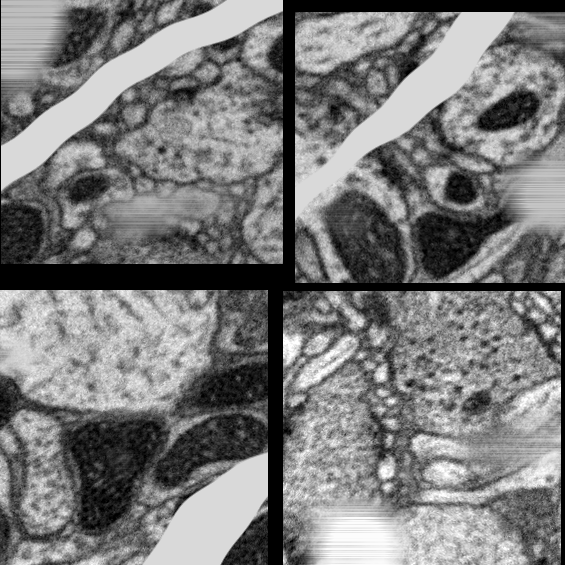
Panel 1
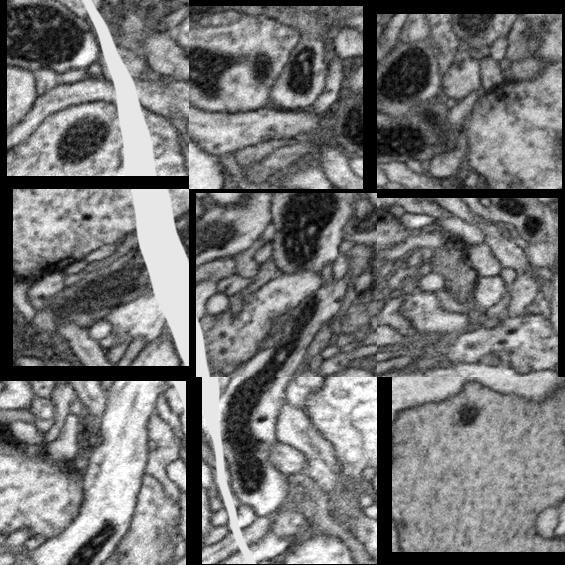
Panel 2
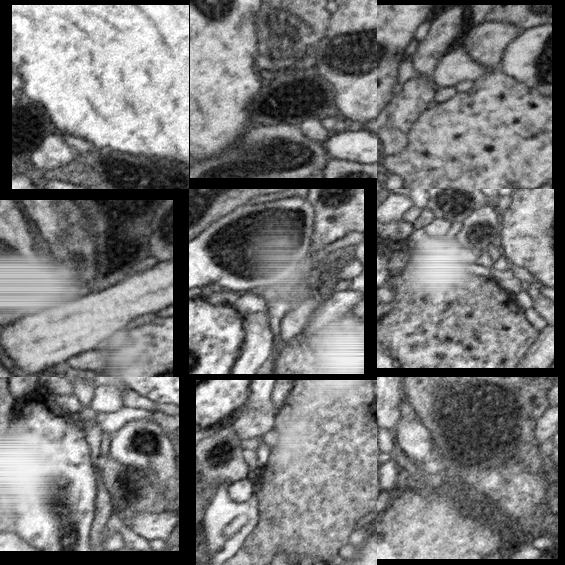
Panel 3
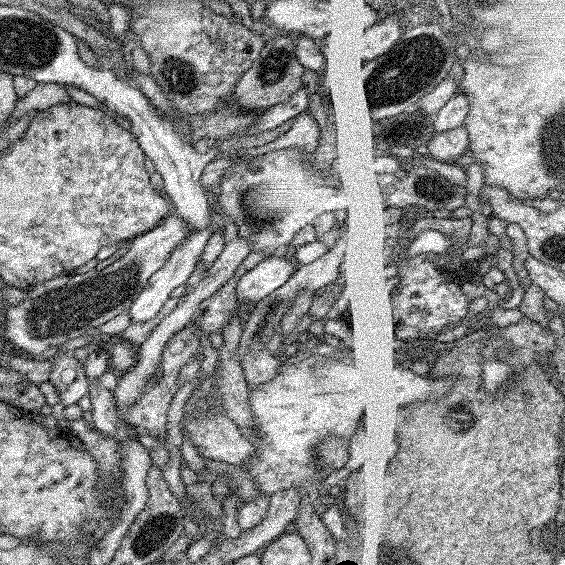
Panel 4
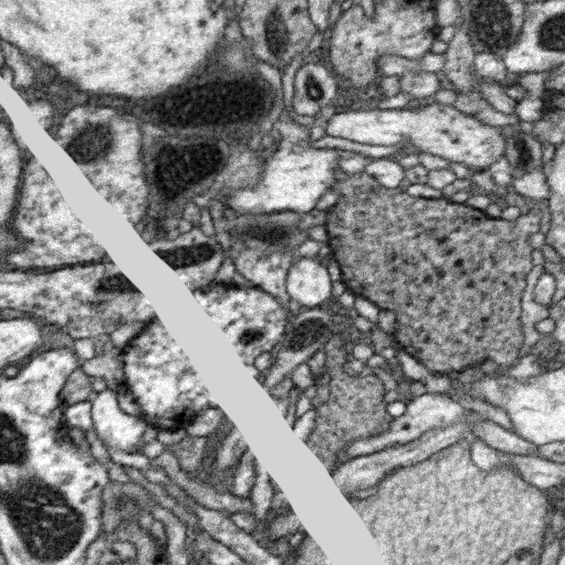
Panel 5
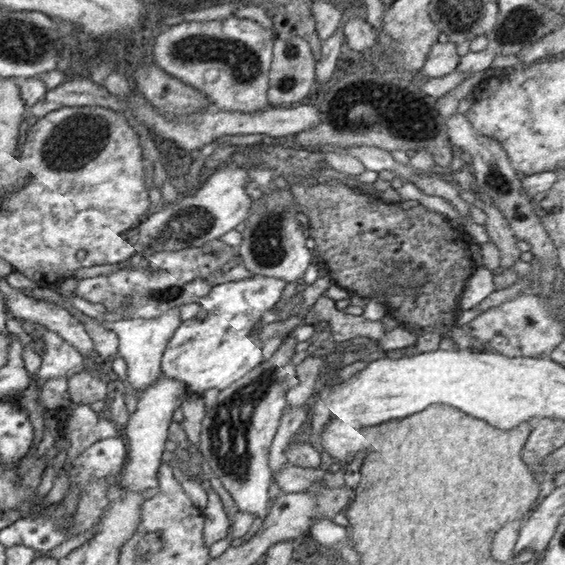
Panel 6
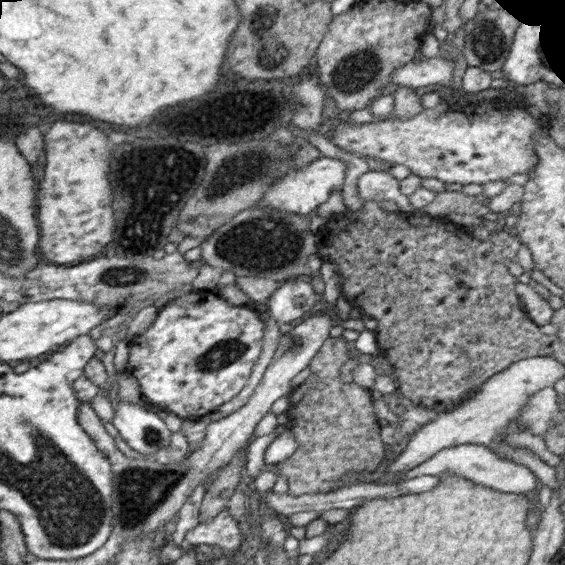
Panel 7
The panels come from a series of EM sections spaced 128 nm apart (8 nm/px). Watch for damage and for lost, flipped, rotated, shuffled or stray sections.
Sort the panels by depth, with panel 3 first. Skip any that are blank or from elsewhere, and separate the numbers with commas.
3, 1, 7, 5, 6, 2, 4

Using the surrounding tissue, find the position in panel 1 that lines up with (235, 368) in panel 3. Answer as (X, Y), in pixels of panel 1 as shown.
(559, 118)

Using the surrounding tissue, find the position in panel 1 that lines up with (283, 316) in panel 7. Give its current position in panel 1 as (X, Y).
(293, 341)

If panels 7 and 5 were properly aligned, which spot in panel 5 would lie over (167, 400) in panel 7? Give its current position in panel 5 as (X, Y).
(149, 413)

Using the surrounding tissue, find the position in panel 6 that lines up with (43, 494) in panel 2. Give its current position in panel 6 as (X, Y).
(69, 494)

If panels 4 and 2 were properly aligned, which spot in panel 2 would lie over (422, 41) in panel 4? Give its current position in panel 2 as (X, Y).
(417, 50)

